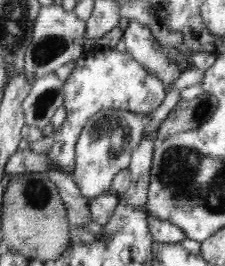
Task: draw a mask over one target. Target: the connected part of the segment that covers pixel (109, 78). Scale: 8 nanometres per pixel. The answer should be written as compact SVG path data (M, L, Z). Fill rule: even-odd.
M94 48L84 52L76 61L76 68L63 83L65 99L63 102L67 116L60 128L54 130L54 144L47 154L48 158L56 161L60 170L72 173L75 166L75 147L80 134L87 122L98 111L116 109L136 113L137 116L150 116L166 94L166 86L156 74L153 74L145 64L140 64L131 52L123 54L116 49Z

